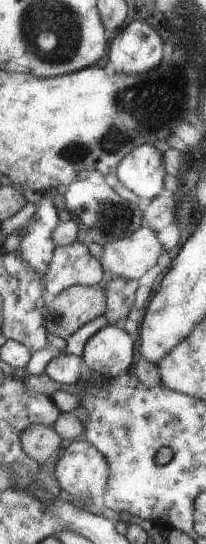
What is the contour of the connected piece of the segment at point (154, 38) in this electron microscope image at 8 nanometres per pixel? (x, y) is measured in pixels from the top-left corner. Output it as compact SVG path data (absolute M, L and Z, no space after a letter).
M144 19L124 27L110 46L110 59L118 72L143 74L158 67L164 59L166 41Z

